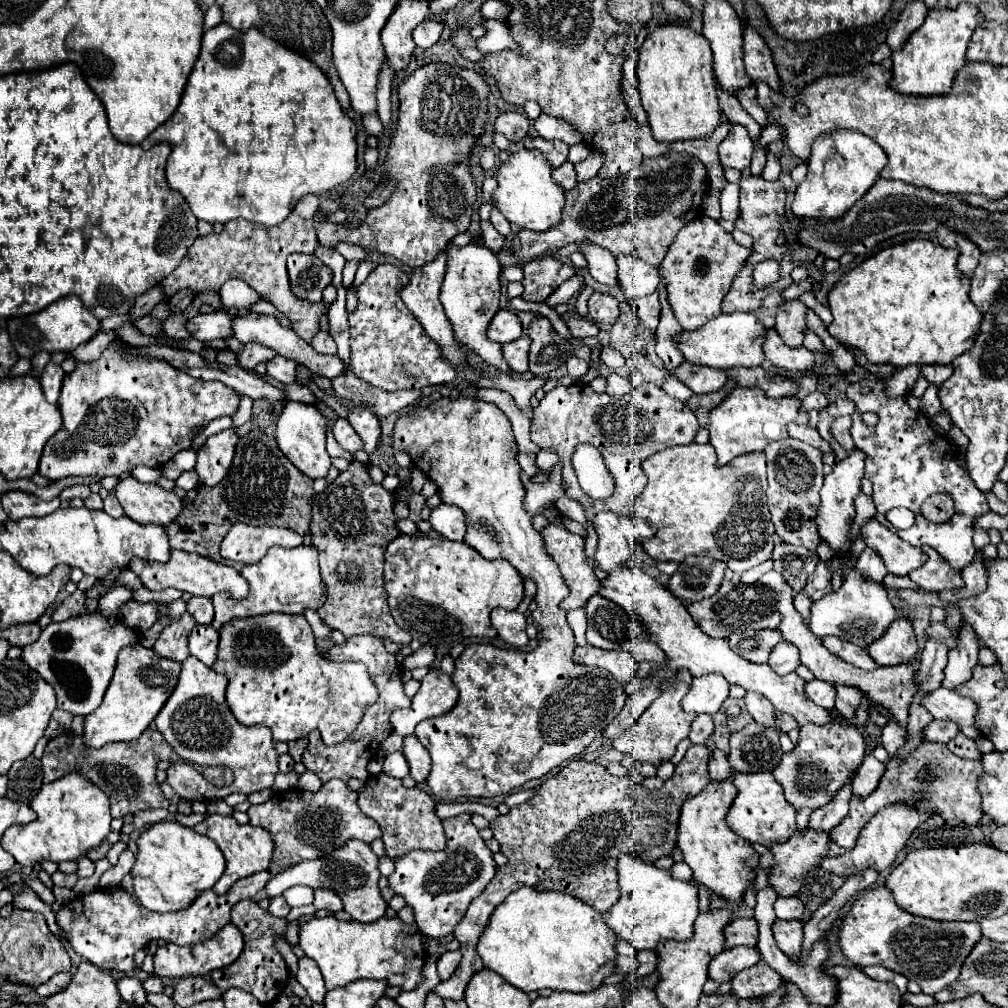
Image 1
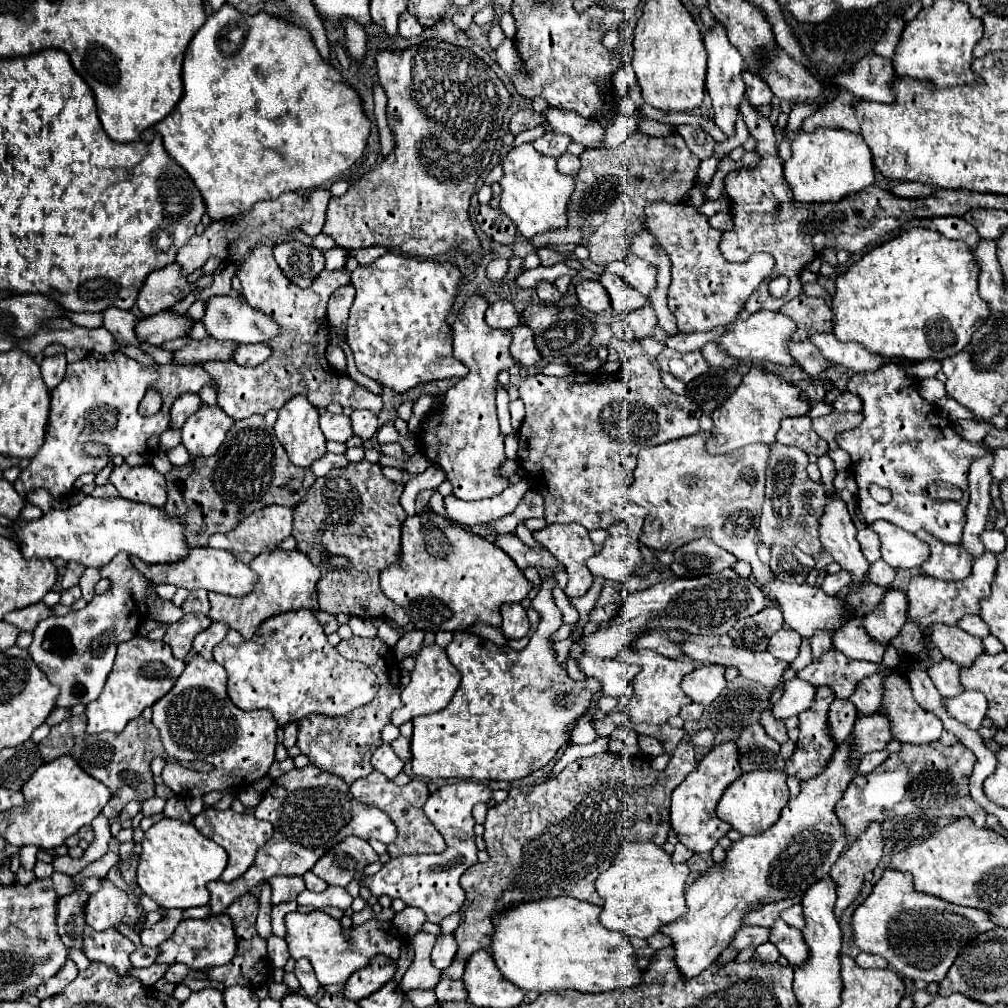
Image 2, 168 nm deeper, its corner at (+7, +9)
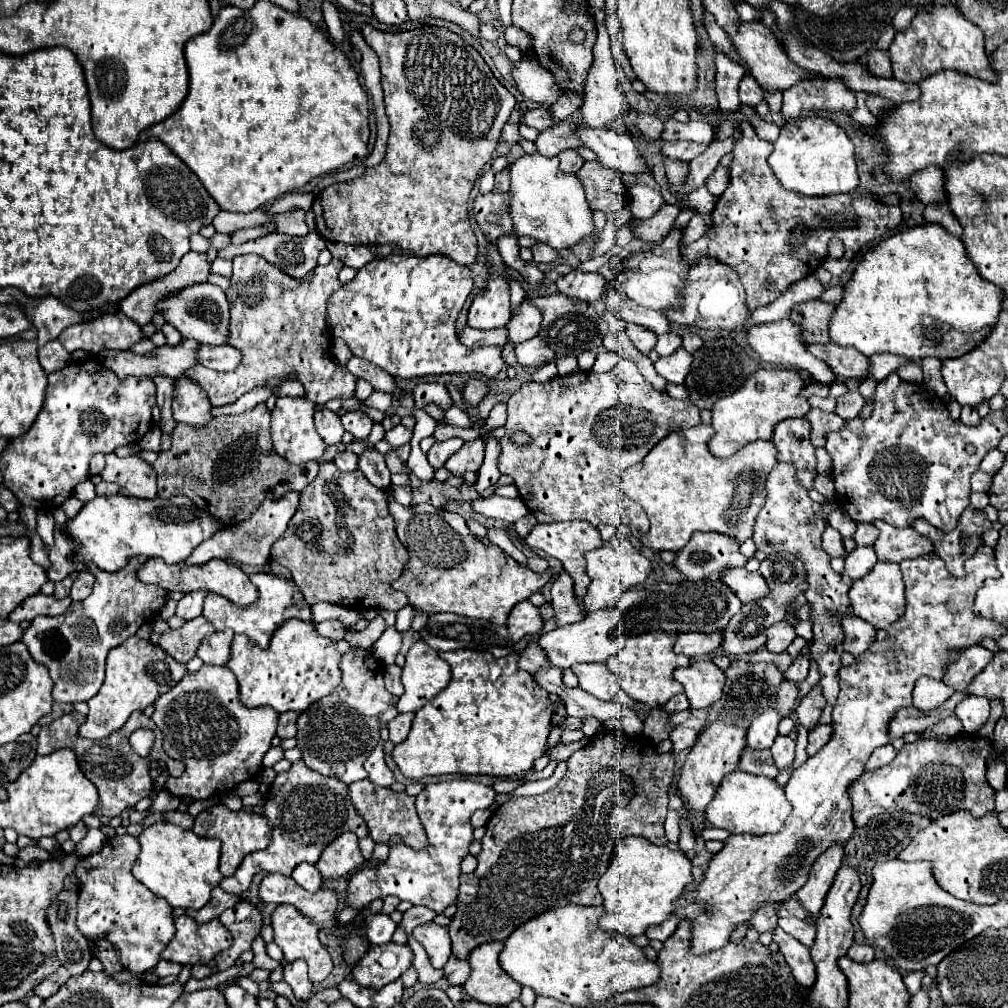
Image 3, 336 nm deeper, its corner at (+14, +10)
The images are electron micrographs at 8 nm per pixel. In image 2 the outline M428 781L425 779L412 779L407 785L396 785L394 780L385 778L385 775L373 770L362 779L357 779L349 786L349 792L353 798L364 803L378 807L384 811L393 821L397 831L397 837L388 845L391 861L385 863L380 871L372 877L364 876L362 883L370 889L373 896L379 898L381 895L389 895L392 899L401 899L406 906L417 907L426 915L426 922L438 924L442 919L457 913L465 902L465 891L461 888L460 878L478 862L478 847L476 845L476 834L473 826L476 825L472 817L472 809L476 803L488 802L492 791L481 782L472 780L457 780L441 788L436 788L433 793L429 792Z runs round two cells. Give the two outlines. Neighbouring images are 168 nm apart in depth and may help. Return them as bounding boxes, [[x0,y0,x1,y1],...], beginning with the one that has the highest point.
[[349,770,446,858],[362,780,492,924]]

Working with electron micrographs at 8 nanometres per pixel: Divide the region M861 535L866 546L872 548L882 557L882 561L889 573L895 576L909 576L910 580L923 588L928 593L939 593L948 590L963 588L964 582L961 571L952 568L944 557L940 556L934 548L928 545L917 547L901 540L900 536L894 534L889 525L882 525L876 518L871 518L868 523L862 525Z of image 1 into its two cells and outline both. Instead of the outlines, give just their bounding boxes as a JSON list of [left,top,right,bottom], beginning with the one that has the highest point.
[[861,518,928,576],[909,545,964,593]]

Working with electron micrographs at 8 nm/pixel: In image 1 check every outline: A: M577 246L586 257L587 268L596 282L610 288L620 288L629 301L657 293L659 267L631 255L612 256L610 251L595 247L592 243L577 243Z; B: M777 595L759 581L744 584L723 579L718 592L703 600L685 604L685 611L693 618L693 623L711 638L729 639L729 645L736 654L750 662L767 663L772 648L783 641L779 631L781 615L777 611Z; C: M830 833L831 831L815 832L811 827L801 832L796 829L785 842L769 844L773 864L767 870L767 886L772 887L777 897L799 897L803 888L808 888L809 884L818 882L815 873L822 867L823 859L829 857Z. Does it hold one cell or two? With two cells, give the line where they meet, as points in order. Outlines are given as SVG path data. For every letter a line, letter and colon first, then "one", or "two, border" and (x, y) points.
A: two, border (615, 257), (616, 272), (619, 287)
B: two, border (778, 629), (770, 627), (748, 629), (735, 632), (729, 638)
C: one

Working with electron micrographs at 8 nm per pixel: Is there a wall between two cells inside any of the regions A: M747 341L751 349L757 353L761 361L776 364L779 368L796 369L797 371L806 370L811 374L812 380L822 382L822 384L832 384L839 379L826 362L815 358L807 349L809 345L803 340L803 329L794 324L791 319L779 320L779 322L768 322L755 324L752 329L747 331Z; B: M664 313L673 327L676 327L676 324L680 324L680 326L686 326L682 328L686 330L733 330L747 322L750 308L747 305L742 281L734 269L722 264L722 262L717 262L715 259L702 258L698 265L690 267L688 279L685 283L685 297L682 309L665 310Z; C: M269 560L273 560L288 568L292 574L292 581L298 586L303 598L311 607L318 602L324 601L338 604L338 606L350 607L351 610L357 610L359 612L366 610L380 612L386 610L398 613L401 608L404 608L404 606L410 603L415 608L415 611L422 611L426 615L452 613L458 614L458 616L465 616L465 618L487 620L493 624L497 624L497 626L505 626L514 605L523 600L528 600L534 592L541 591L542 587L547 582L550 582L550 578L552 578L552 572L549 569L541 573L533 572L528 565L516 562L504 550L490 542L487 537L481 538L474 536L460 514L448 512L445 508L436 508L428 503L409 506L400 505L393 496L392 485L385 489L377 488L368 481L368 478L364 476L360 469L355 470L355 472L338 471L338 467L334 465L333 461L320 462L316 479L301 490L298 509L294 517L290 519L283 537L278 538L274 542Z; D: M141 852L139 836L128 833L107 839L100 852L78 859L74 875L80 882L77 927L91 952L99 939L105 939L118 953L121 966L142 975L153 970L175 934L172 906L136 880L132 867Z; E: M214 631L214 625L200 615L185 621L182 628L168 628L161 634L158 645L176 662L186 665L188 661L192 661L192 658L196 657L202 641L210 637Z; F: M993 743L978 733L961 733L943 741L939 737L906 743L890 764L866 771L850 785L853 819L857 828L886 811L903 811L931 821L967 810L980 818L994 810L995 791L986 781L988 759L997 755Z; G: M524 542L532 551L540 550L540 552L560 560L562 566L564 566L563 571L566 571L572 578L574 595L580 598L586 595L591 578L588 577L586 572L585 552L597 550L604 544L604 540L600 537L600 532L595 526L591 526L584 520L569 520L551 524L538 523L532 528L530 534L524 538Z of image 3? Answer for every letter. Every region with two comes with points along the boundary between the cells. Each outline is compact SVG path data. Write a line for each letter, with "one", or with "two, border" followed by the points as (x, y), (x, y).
A: one
B: one
C: two, border (385, 489), (394, 531), (408, 555), (392, 587), (401, 591), (408, 602)
D: one
E: one
F: one
G: one

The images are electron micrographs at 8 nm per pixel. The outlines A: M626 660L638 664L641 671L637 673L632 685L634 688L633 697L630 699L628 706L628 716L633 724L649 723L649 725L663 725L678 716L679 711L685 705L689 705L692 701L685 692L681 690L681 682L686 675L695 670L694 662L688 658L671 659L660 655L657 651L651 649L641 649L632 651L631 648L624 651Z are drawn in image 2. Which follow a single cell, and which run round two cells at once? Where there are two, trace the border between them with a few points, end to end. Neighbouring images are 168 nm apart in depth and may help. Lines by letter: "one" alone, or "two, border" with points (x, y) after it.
A: one

